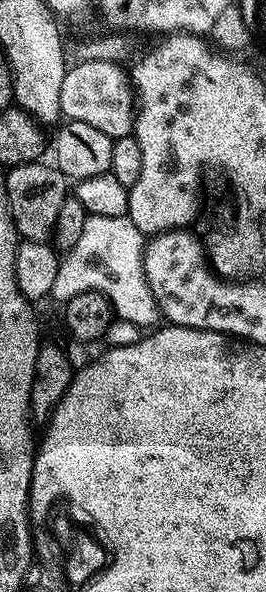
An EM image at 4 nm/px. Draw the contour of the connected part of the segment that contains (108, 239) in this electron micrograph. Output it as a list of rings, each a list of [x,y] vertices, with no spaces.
[[[88,215],[85,230],[77,240],[77,245],[73,245],[73,249],[62,256],[50,298],[66,301],[81,293],[96,291],[111,303],[112,312],[118,318],[120,315],[125,322],[132,323],[135,327],[154,328],[160,322],[161,312],[143,268],[144,246],[145,236],[126,215]]]

